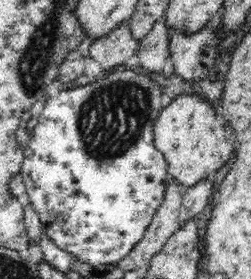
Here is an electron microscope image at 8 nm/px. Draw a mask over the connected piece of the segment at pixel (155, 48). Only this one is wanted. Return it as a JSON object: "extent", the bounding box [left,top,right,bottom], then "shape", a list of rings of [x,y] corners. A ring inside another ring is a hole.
{"extent":[137,19,171,75],"shape":[[[164,19],[157,21],[152,29],[139,40],[137,54],[139,57],[139,66],[142,66],[143,72],[151,75],[152,72],[162,72],[165,68],[165,62],[168,57],[168,44],[171,31],[164,26]]]}

